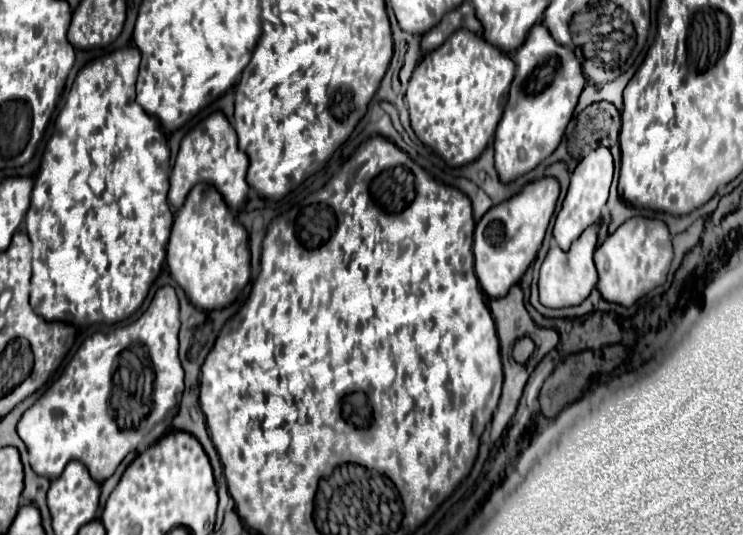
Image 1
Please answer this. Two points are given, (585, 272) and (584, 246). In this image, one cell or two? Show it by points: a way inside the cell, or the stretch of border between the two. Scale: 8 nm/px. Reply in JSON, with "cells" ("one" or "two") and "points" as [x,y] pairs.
{"cells":"one","points":[[581,260]]}

